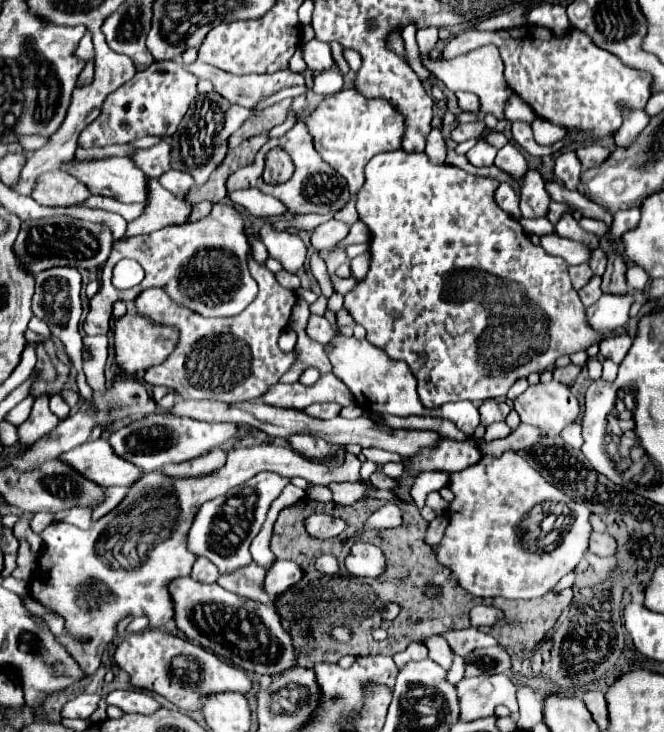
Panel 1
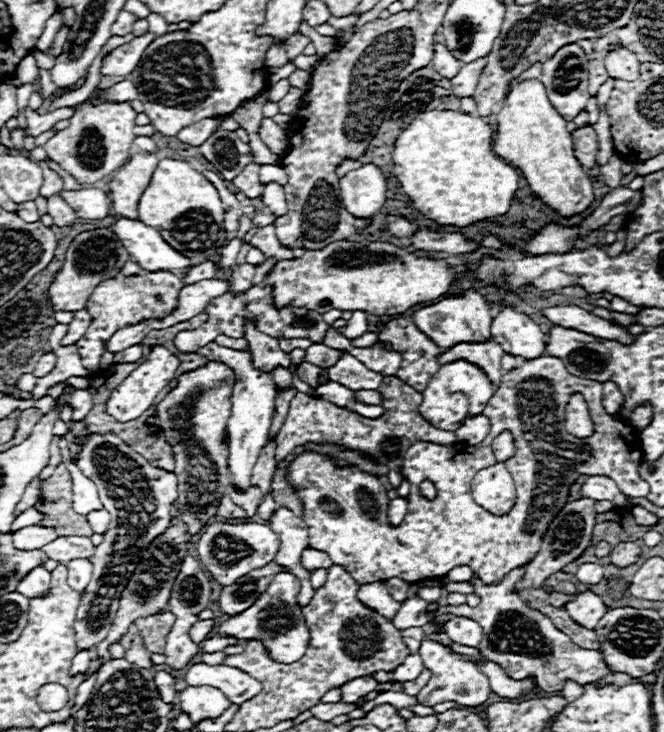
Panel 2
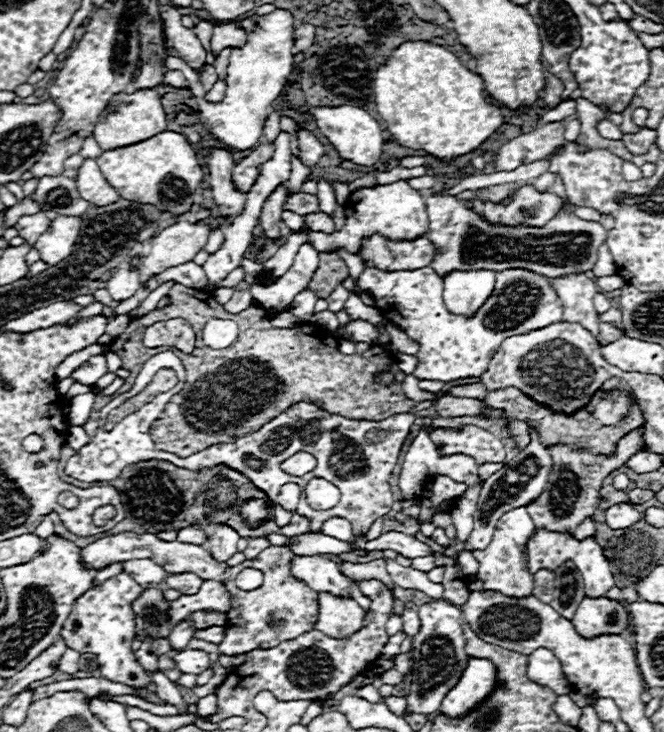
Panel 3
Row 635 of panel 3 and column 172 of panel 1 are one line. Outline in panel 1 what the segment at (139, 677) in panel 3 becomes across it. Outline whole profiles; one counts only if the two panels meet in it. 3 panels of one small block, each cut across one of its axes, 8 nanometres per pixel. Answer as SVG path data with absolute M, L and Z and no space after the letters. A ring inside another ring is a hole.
M180 60L154 62L146 70L136 72L132 80L128 80L124 86L106 96L100 116L80 134L78 146L90 148L90 146L128 144L130 140L142 136L168 138L176 132L180 120L184 118L188 106L196 96L198 96L198 78Z

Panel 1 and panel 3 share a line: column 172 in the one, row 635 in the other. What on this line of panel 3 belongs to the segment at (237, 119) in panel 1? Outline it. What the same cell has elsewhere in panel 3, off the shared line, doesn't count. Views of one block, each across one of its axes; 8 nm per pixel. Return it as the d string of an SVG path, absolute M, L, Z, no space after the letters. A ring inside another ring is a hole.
M146 586L144 592L134 600L134 622L136 638L168 638L172 626L168 620L168 600L164 598L164 586Z

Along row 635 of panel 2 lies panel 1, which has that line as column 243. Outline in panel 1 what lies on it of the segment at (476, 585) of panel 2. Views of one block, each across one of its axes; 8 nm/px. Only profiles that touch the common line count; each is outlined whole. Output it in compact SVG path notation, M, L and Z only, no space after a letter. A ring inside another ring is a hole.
M260 472L248 480L248 486L232 488L232 492L204 502L200 506L200 510L194 518L194 524L190 528L190 534L188 534L190 552L194 552L196 556L206 556L208 560L212 560L222 574L232 572L240 566L246 566L252 560L250 550L248 550L250 542L260 532L260 526L266 518L268 506L272 504L272 500L280 494L280 490L288 482L290 480L280 478L280 474Z

